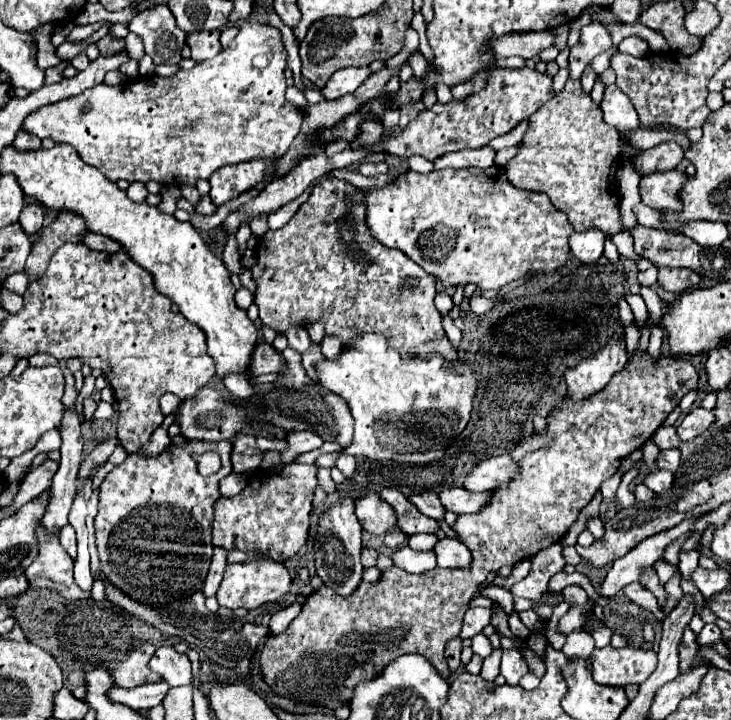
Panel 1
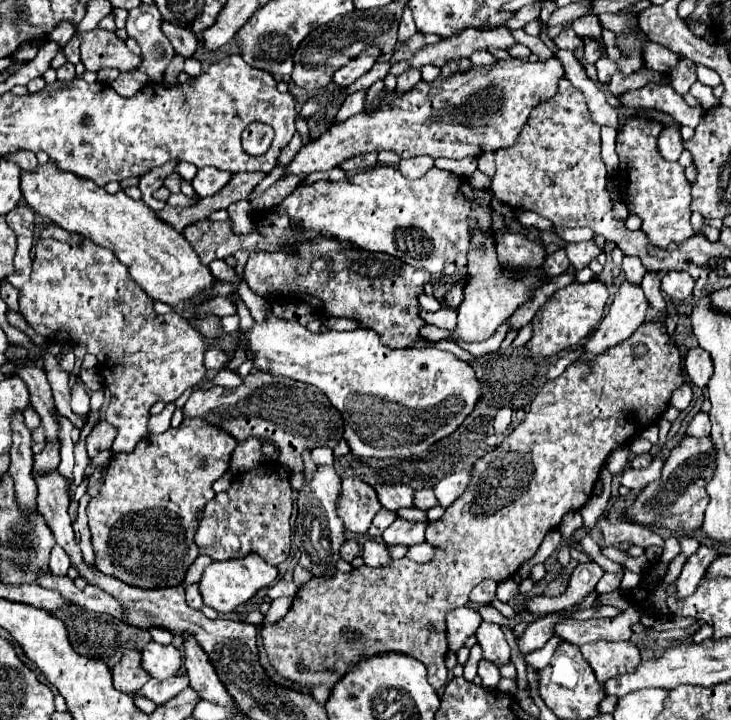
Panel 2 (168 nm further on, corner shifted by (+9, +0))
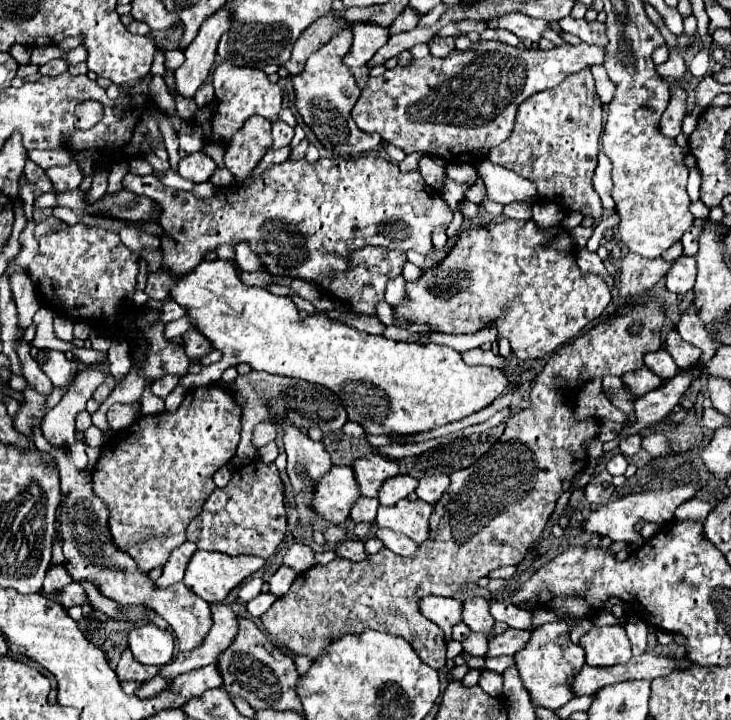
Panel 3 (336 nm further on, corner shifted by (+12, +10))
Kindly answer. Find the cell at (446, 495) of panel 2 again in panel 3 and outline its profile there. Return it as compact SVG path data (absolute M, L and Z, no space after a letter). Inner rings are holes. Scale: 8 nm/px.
M442 473L424 475L422 479L418 479L416 495L418 495L420 501L426 501L426 503L434 505L442 497L442 493L448 489L448 483L450 483L448 475L442 475Z

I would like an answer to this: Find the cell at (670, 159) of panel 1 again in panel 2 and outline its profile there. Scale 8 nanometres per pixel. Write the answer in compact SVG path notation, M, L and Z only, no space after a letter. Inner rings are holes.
M665 127L657 139L657 147L663 159L677 161L683 151L683 139L679 133L679 127Z

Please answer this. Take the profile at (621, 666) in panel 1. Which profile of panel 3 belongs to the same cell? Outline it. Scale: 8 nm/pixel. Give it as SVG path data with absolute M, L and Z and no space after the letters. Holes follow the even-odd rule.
M592 625L588 633L580 637L580 647L586 651L586 663L594 667L610 667L626 663L632 657L630 641L624 627L596 627Z

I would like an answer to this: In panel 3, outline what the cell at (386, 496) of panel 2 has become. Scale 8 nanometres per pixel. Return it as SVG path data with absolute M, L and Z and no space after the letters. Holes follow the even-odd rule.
M366 455L352 461L352 471L356 483L360 485L360 493L364 497L376 497L382 483L398 473L398 465L380 455Z

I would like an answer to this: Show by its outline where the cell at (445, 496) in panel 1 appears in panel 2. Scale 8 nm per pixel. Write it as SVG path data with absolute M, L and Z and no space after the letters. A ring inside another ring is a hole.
M425 487L425 489L421 489L421 491L415 491L415 507L417 507L417 509L427 511L427 509L437 507L437 505L439 505L439 503L437 503L435 493L433 493L431 487Z

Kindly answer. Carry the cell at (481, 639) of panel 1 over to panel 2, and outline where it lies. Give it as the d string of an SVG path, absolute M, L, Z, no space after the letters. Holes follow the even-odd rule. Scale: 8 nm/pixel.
M487 659L479 661L479 677L483 679L483 689L487 689L487 691L495 689L497 681L501 679L499 669L495 665L491 665L491 663L487 663Z

